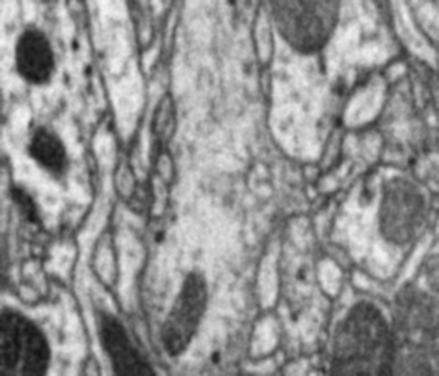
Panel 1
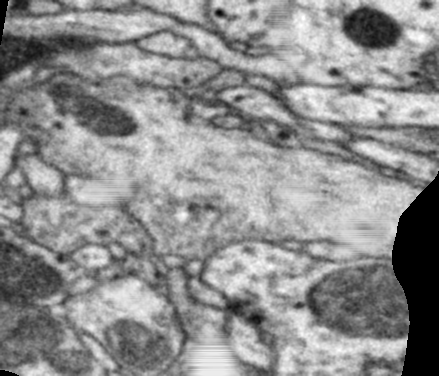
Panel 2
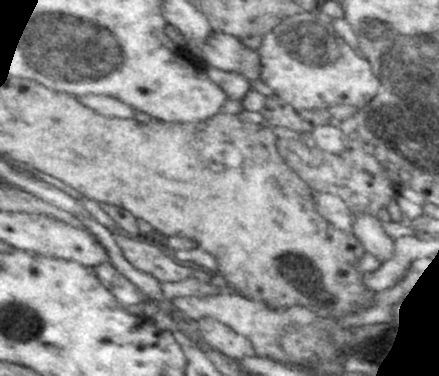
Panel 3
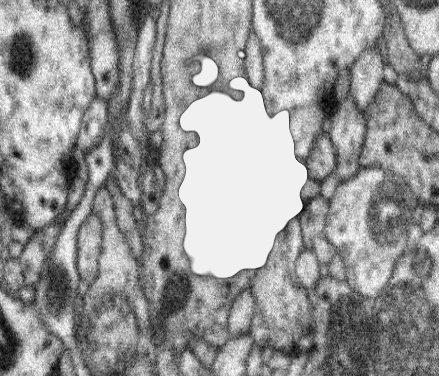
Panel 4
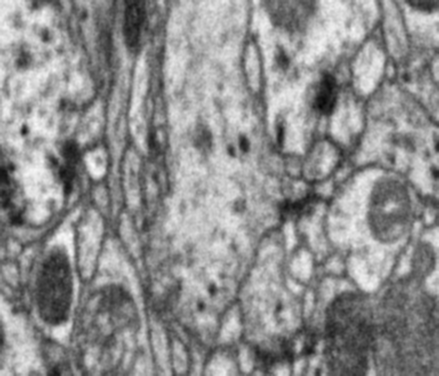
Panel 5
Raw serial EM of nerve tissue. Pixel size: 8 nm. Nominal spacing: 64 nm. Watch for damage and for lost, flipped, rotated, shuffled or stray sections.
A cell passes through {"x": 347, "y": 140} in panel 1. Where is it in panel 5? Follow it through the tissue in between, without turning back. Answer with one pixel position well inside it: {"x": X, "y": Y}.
{"x": 348, "y": 119}

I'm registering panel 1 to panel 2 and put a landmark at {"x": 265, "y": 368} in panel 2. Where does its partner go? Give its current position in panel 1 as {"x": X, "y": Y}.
{"x": 389, "y": 72}

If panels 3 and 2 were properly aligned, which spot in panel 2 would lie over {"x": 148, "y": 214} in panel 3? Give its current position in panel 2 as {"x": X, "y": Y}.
{"x": 254, "y": 147}

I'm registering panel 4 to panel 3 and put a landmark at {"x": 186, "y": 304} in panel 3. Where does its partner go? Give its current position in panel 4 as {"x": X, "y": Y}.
{"x": 101, "y": 201}

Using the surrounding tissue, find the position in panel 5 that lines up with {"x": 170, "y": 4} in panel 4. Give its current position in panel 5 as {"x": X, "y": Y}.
{"x": 168, "y": 8}

